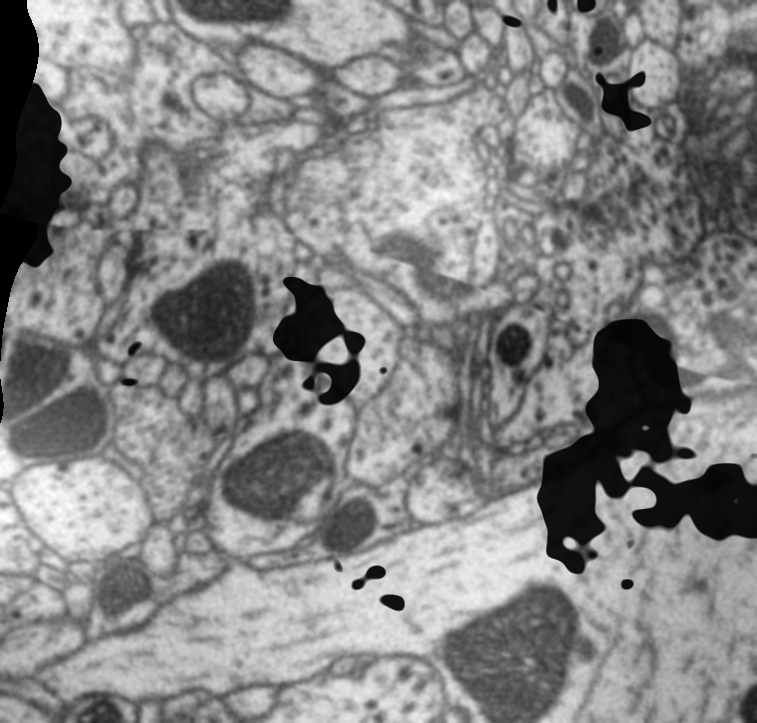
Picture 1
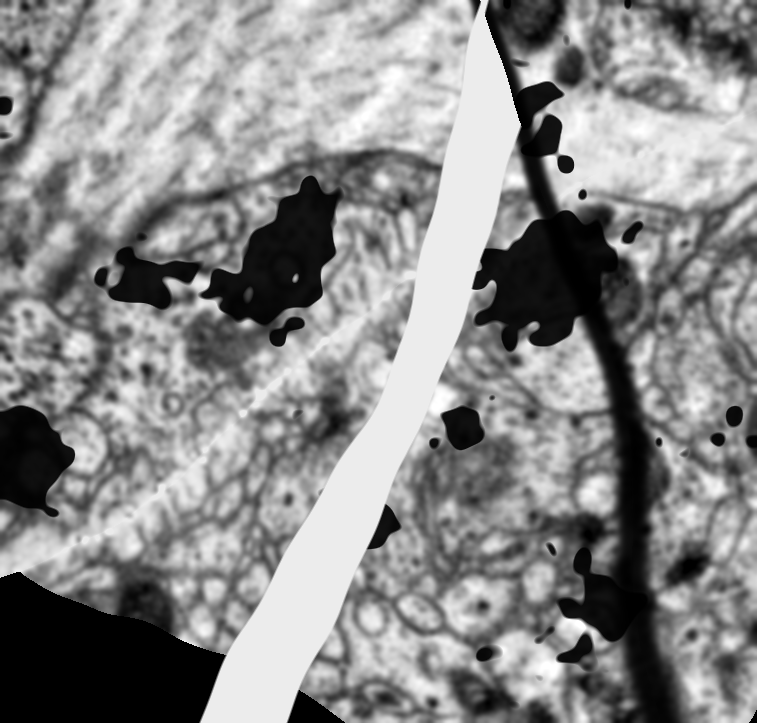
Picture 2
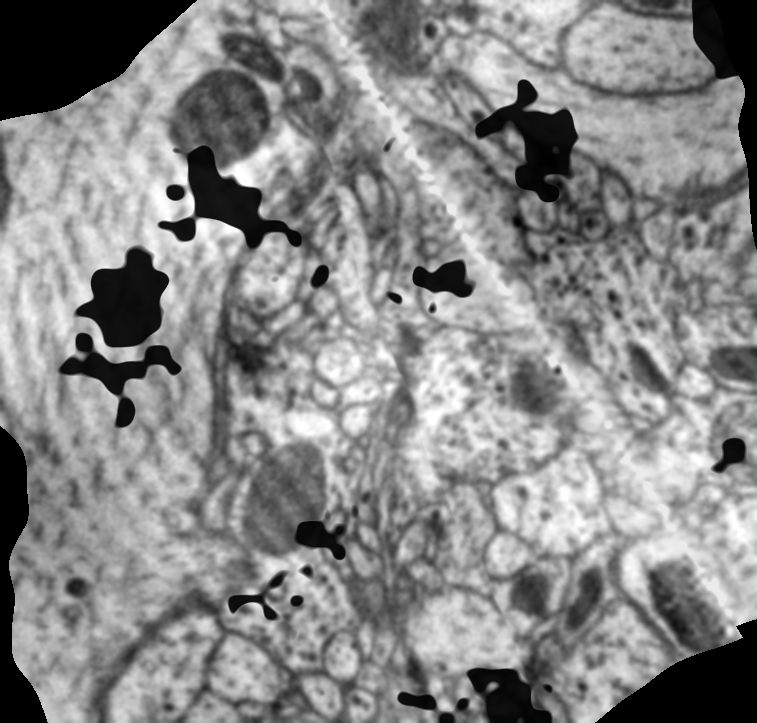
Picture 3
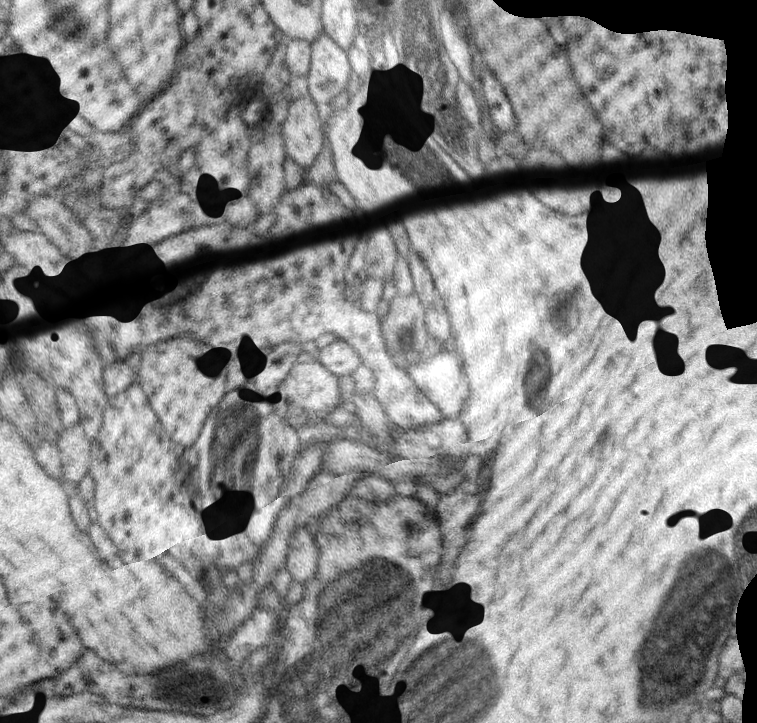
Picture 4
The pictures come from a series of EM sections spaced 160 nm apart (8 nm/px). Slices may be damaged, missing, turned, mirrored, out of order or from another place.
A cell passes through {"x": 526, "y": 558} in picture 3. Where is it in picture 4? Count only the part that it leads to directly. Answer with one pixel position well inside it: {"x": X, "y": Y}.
{"x": 306, "y": 125}

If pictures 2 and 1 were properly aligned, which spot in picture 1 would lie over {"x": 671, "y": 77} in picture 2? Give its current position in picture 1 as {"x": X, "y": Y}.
{"x": 352, "y": 693}

